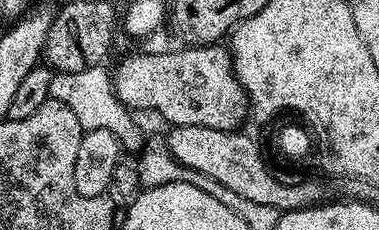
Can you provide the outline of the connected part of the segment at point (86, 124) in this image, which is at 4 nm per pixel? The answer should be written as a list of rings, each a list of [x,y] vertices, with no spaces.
[[[100,64],[75,73],[55,72],[51,79],[49,96],[67,105],[78,118],[83,132],[109,128],[115,133],[121,150],[125,154],[132,154],[132,157],[137,156],[144,150],[148,137],[145,137],[141,125],[134,119],[135,114],[117,97],[112,85],[111,72],[105,69],[106,67]]]

